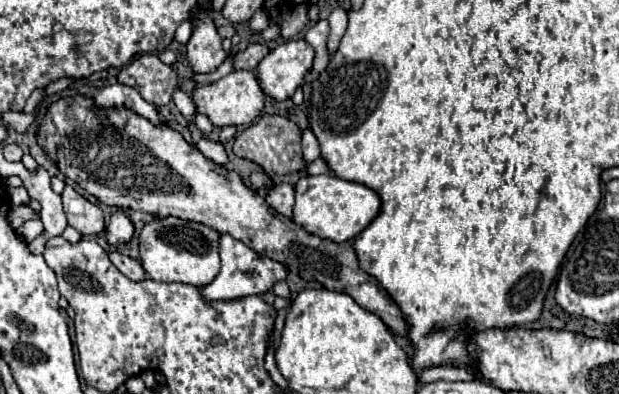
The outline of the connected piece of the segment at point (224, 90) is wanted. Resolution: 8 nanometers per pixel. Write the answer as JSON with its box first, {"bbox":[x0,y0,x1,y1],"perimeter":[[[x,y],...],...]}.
{"bbox":[192,71,264,127],"perimeter":[[[232,71],[230,75],[226,75],[224,79],[198,87],[192,95],[196,111],[198,113],[206,113],[210,117],[210,121],[218,127],[224,125],[248,125],[252,123],[264,109],[264,91],[258,83],[258,77],[254,71]]]}

